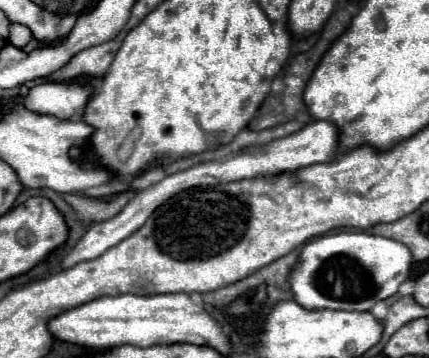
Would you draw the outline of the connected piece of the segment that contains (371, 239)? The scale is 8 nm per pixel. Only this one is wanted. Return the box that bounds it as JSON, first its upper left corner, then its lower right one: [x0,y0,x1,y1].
[288,232,412,310]

